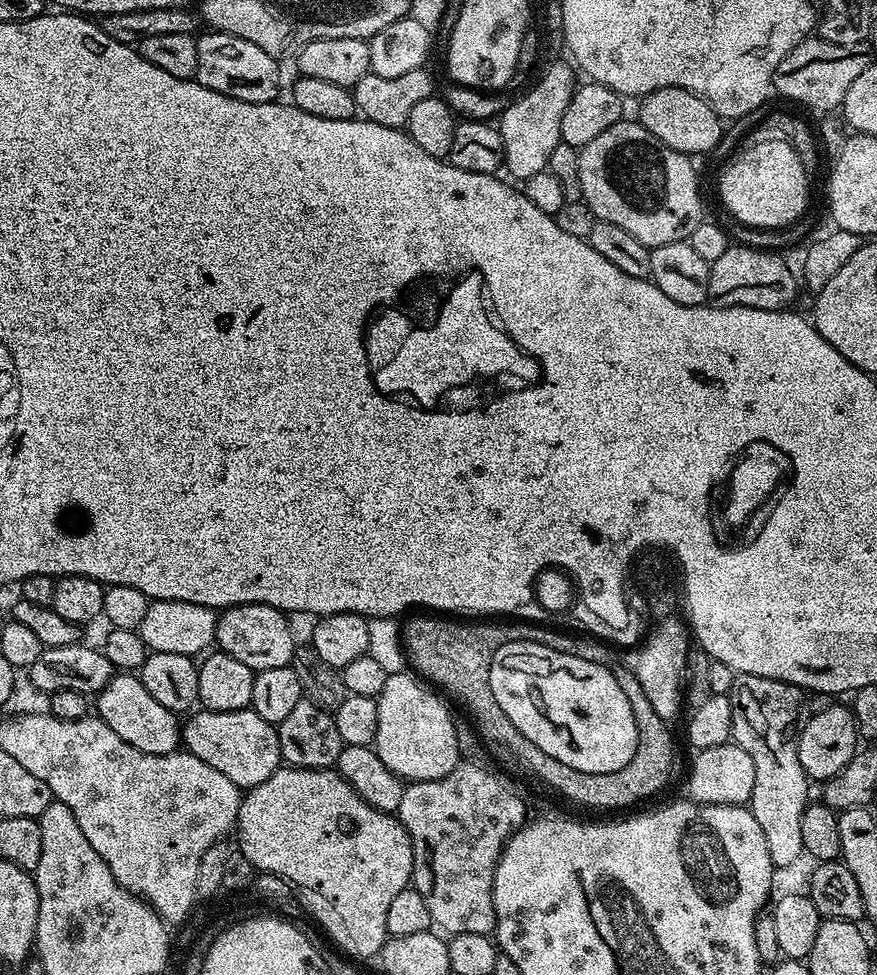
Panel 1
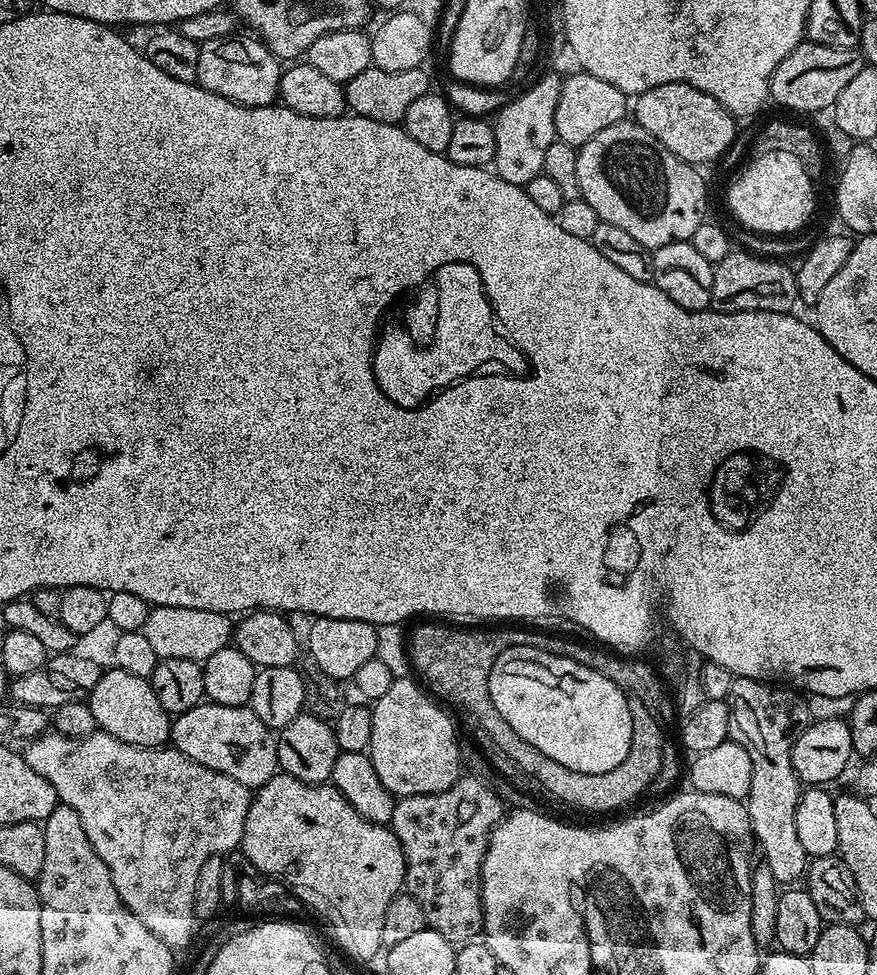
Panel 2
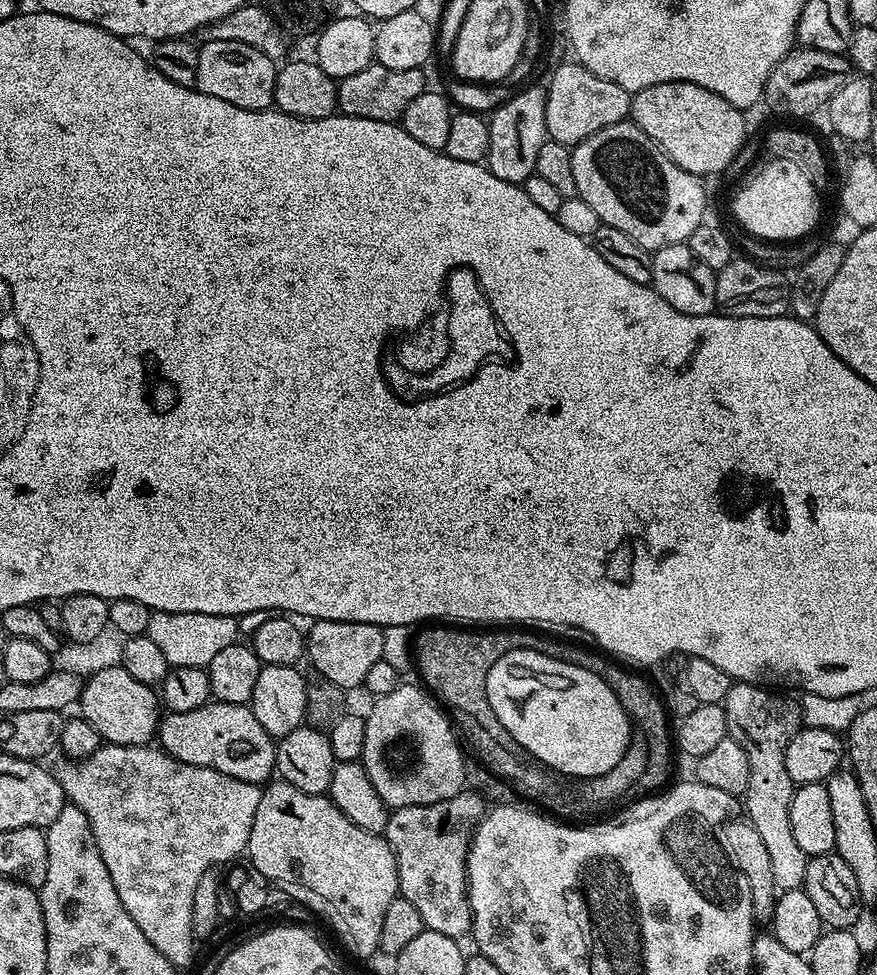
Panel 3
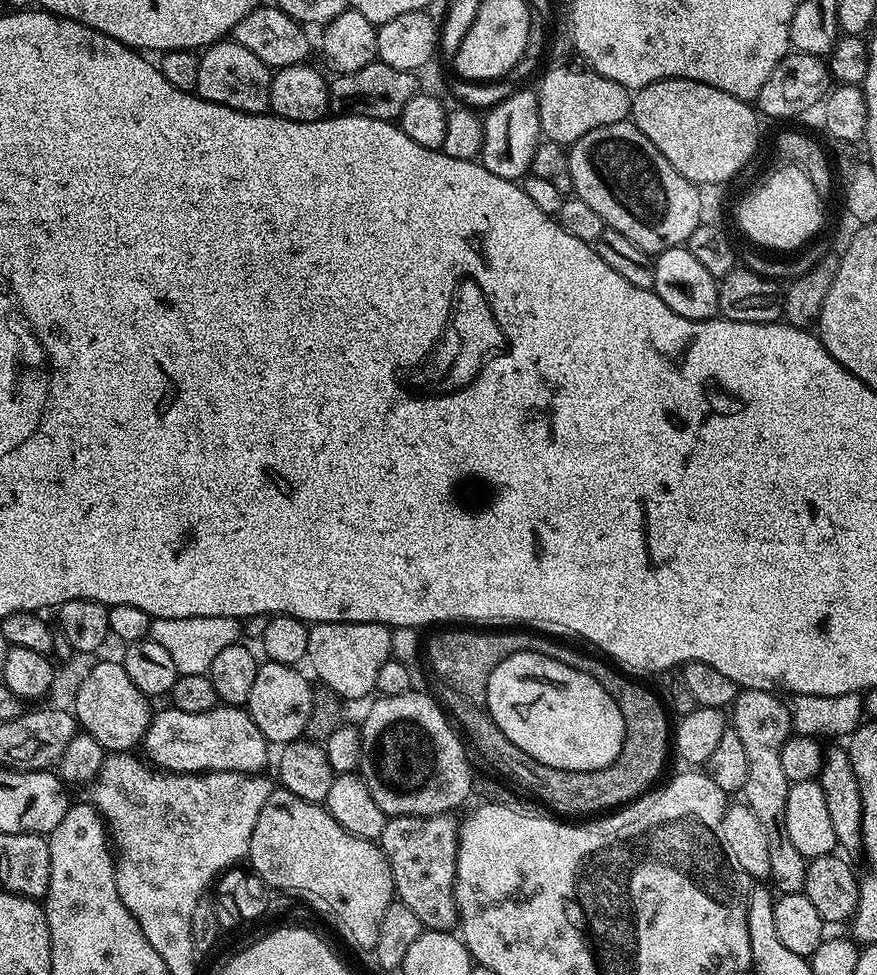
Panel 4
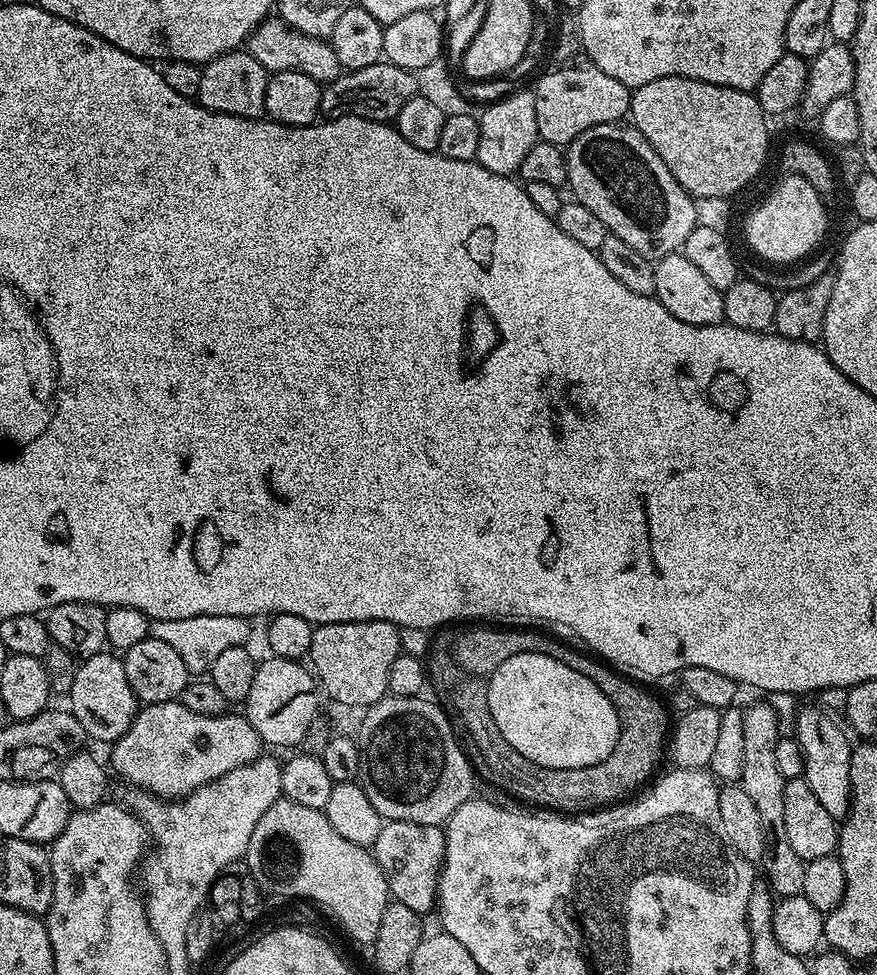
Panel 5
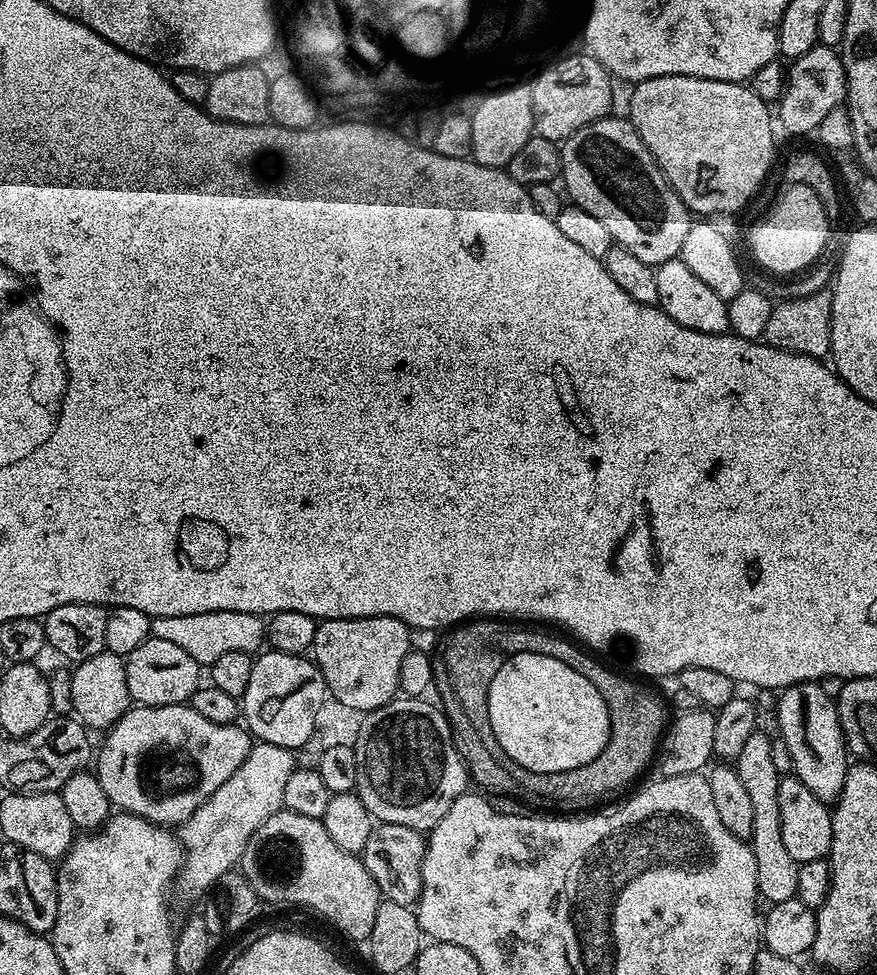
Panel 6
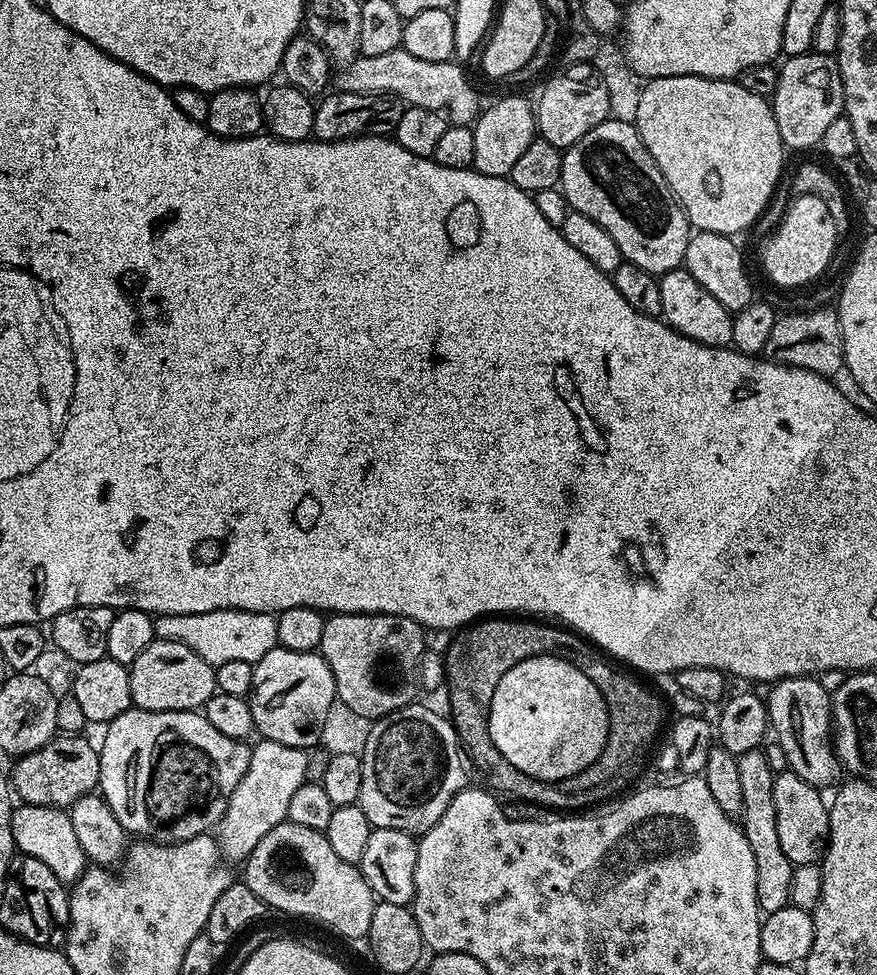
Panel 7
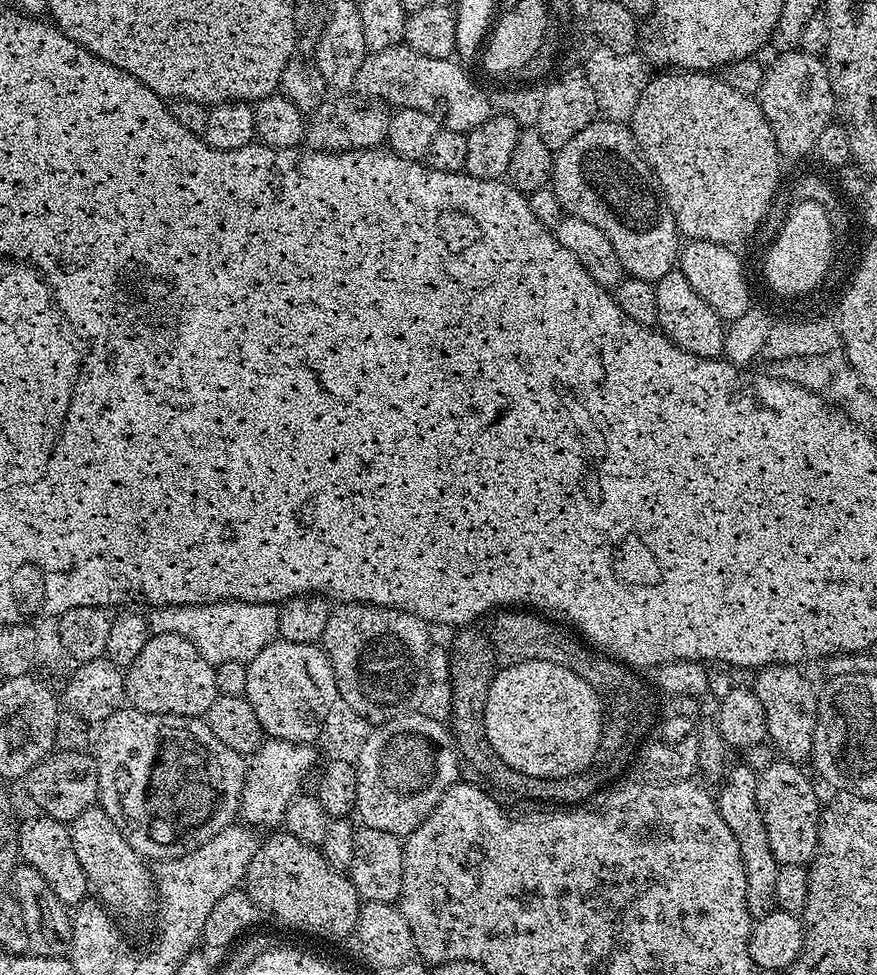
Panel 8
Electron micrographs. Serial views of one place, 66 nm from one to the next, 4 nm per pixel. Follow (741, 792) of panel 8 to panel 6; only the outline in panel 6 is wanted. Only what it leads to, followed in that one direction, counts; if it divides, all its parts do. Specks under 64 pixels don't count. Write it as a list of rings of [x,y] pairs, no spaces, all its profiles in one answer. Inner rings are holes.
[[[763,730],[752,732],[746,746],[742,746],[742,754],[738,754],[734,761],[734,767],[754,806],[750,843],[756,859],[756,891],[761,901],[768,900],[769,905],[774,905],[796,899],[800,865],[794,858],[790,858],[790,854],[786,854],[786,845],[782,842],[782,814],[778,814],[778,786],[782,774],[774,770],[774,761],[770,759],[771,745],[770,736]]]

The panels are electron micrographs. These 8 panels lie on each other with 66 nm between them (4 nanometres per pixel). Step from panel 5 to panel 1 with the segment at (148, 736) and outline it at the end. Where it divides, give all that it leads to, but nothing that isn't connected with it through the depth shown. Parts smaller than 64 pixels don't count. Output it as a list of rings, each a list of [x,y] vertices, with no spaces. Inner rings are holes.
[[[251,707],[233,712],[196,710],[182,724],[182,744],[194,758],[202,758],[206,766],[214,766],[218,774],[226,774],[241,790],[266,782],[270,774],[282,767],[277,725],[266,722]]]

